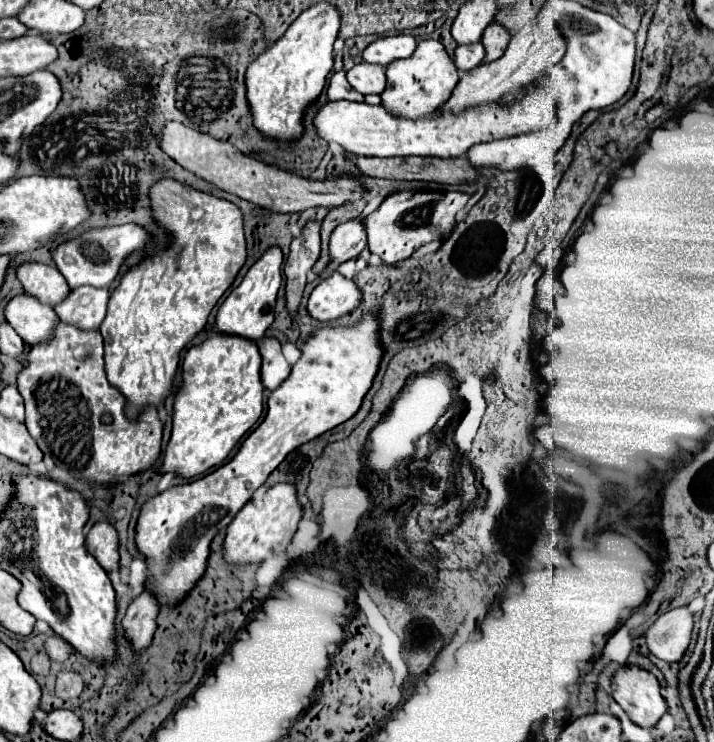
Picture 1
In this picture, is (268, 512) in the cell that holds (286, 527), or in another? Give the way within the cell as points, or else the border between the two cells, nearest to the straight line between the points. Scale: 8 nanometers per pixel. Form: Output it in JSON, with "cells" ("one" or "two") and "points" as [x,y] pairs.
{"cells":"one","points":[[284,520]]}

